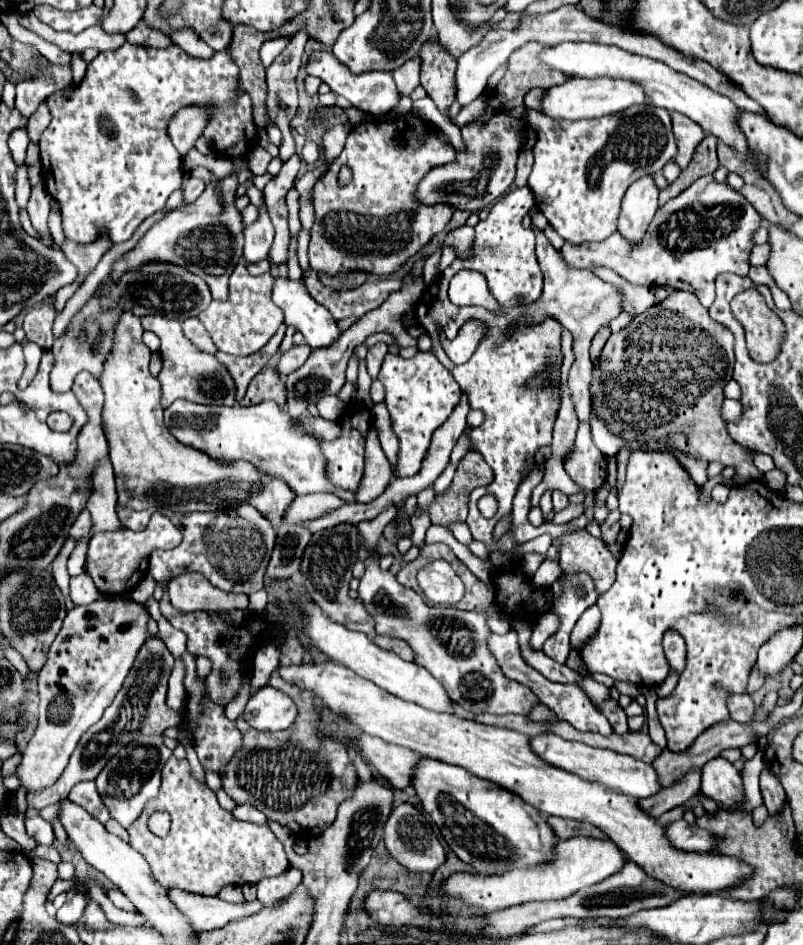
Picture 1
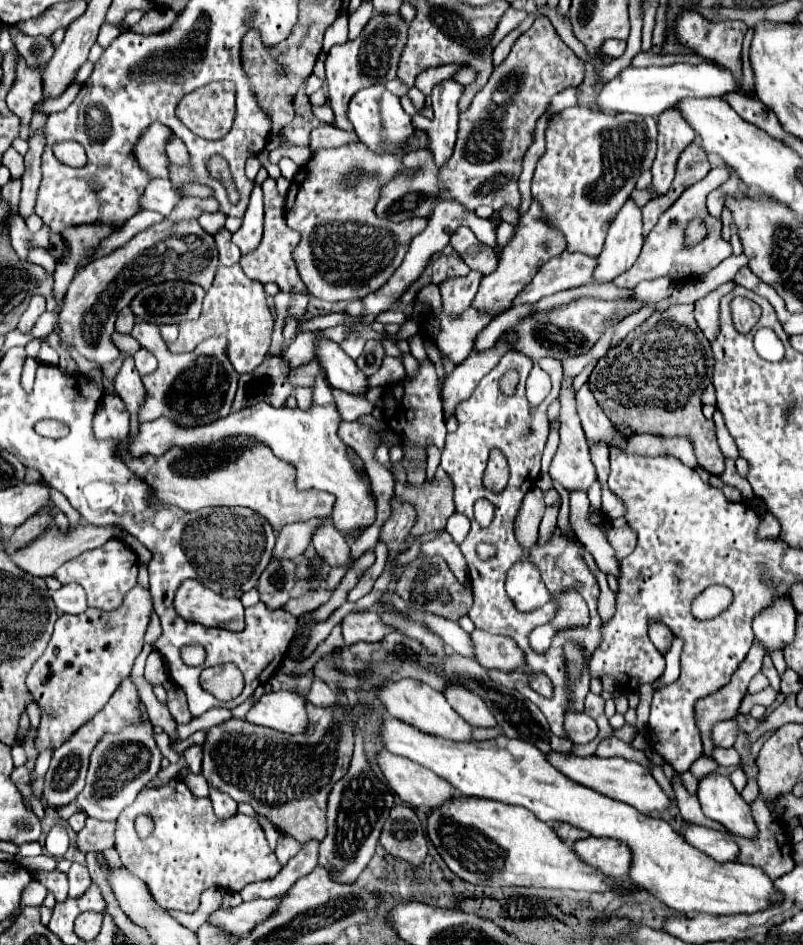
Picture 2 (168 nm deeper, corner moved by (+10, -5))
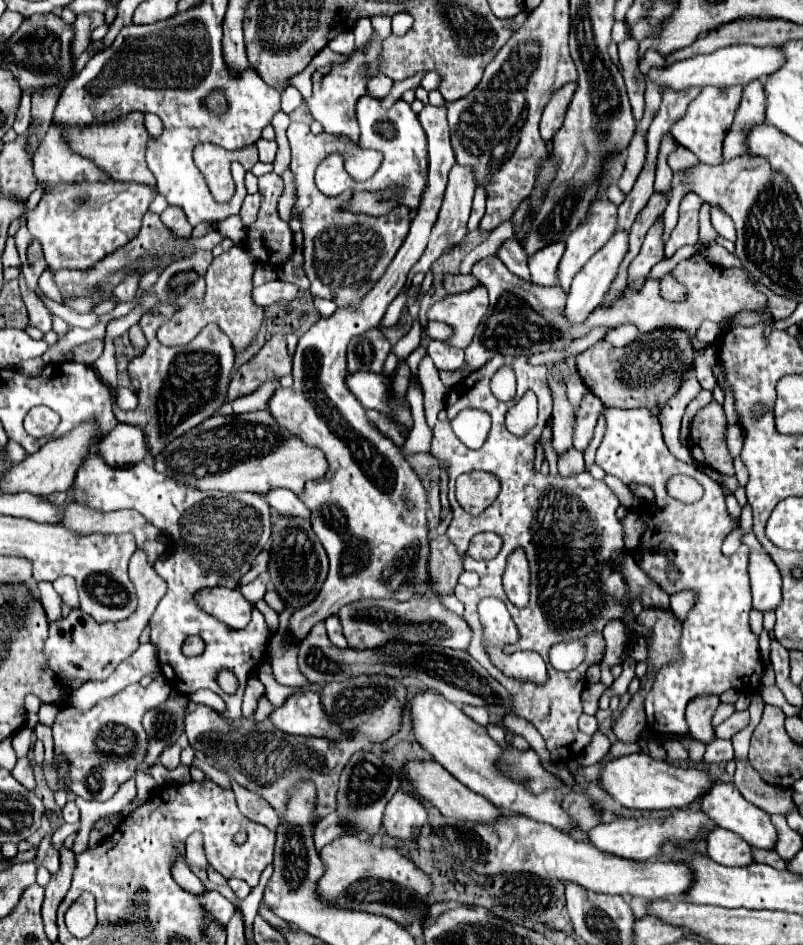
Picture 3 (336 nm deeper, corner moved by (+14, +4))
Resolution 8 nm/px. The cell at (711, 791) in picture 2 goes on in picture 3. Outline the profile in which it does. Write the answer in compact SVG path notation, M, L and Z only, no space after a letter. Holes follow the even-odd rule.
M716 781L708 795L704 793L700 797L700 807L702 811L720 827L724 829L730 829L734 833L738 833L744 841L748 841L750 845L754 847L760 847L760 849L774 849L774 843L776 843L776 829L774 825L770 823L770 815L762 809L758 809L756 805L752 805L750 801L746 801L742 797L742 793L736 789L734 783L730 781Z

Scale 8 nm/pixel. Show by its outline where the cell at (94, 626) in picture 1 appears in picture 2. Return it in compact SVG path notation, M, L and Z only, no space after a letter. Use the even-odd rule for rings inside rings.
M136 584L128 592L124 604L112 614L88 608L82 614L62 614L56 620L46 652L38 658L38 662L34 662L26 678L26 684L42 710L36 736L38 750L56 750L104 708L118 684L130 676L134 660L142 652L152 612L154 604L150 590Z

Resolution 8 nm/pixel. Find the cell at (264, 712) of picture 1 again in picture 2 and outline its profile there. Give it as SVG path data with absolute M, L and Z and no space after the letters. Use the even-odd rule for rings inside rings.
M290 690L264 694L248 712L248 722L274 728L286 734L302 734L308 730L306 700Z

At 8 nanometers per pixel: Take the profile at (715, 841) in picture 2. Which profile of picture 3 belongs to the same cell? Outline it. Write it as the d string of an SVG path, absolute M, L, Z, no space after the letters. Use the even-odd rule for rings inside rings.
M716 827L706 835L704 841L706 841L708 855L714 861L718 861L720 865L744 867L754 861L752 853L750 853L750 845L740 835L728 831L728 829Z

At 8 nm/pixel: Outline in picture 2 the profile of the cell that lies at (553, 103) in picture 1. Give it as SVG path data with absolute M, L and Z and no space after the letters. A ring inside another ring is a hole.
M702 62L698 66L694 64L672 64L672 66L650 66L650 68L628 66L614 80L606 82L606 86L596 98L596 104L600 106L602 112L608 112L608 114L630 112L630 114L658 116L666 108L674 108L676 102L680 102L680 98L688 98L688 96L722 98L724 94L738 92L738 90L740 90L740 82L732 76L732 72L712 62Z

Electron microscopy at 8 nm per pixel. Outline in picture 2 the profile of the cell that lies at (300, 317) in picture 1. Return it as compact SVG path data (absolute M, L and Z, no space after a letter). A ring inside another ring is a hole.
M322 338L318 340L316 348L318 348L318 360L324 366L328 374L328 382L334 388L352 396L366 396L370 388L368 376L360 372L356 362L350 356L346 356L336 342Z

